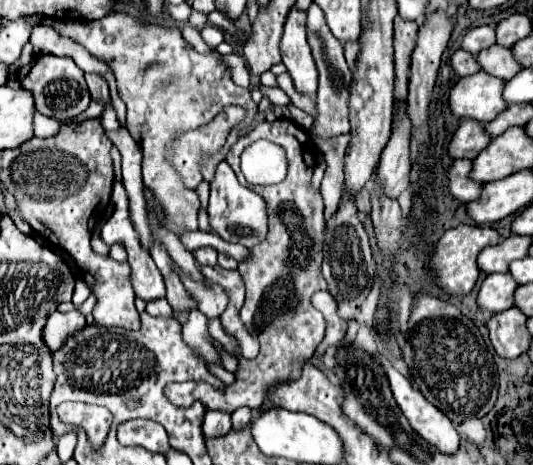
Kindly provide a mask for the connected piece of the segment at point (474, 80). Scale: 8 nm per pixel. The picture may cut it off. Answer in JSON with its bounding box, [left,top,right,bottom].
[449,72,507,124]

